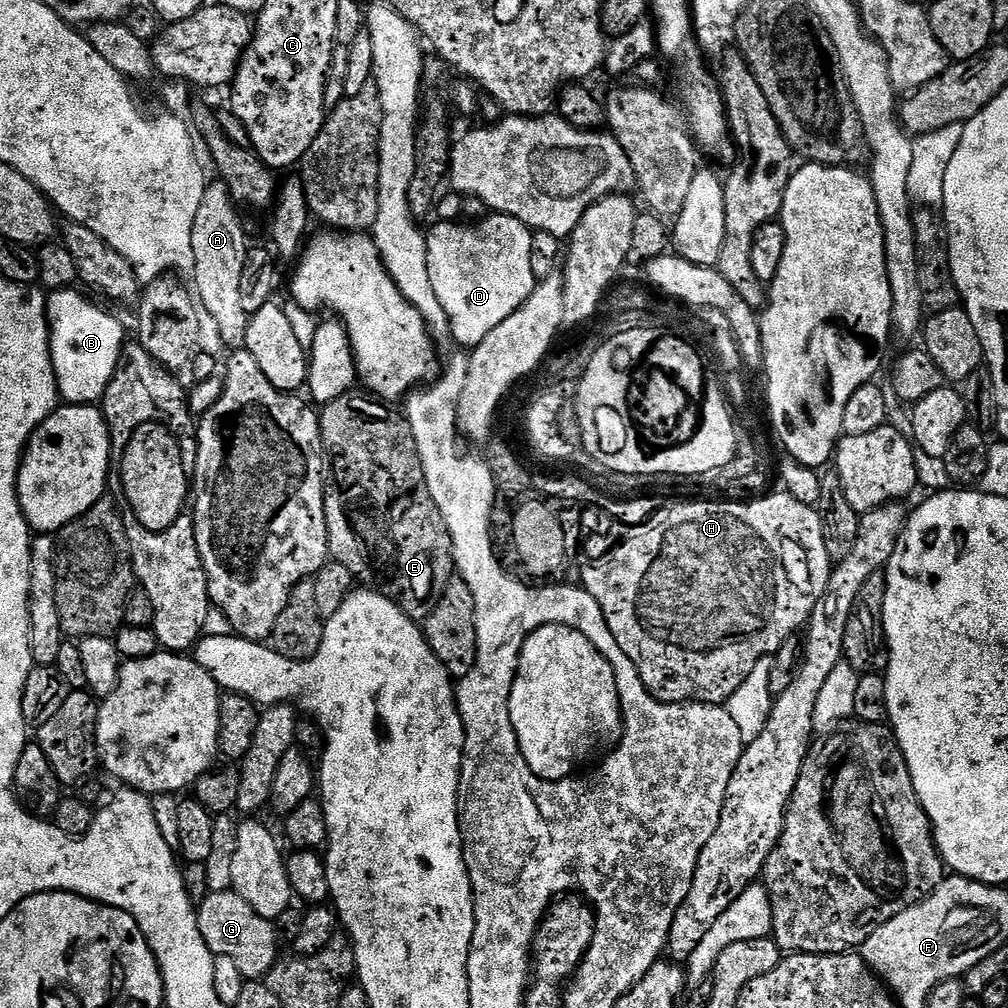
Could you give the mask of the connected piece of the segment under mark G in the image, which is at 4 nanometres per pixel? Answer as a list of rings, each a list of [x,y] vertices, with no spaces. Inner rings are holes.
[[[234,891],[208,892],[205,900],[198,904],[198,926],[206,946],[213,956],[229,956],[244,975],[245,981],[256,982],[267,977],[278,959],[278,928],[275,923],[262,918]]]

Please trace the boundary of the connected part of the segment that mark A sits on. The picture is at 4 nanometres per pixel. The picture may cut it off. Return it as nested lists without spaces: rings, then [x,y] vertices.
[[[209,183],[204,189],[202,206],[198,206],[198,214],[194,218],[194,234],[192,235],[192,258],[191,263],[196,264],[196,292],[200,295],[199,303],[204,303],[203,311],[212,315],[220,336],[232,346],[240,346],[244,343],[244,335],[247,332],[249,322],[248,313],[242,308],[242,298],[239,296],[242,291],[242,278],[248,263],[248,240],[244,237],[244,228],[240,225],[240,216],[237,205],[233,203],[231,194],[224,183]]]

